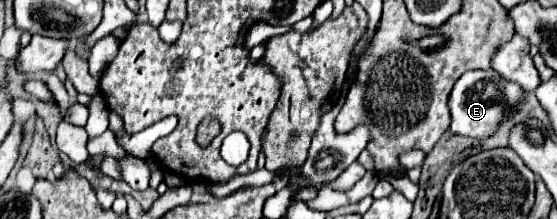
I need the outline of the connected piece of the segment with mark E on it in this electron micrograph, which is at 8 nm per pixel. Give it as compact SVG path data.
M478 69L478 71L466 71L454 85L448 107L450 107L450 127L448 131L452 135L462 135L470 139L484 141L492 135L496 135L500 123L504 119L510 119L518 105L526 99L526 91L518 87L518 83L510 83L502 79L494 69Z

